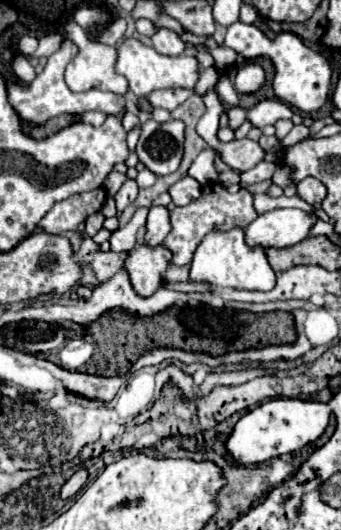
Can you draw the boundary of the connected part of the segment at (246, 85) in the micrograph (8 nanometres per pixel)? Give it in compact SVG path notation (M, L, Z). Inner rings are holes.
M246 63L238 71L238 75L234 79L234 87L238 93L256 93L264 85L264 79L266 79L266 73L264 73L262 65Z

